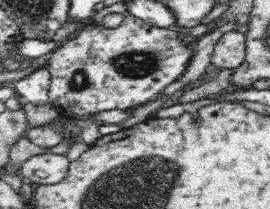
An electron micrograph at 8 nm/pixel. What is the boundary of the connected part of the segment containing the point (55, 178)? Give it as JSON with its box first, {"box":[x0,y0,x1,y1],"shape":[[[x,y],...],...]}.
{"box":[20,152,70,185],"shape":[[[51,152],[31,156],[20,165],[20,172],[38,185],[56,184],[66,178],[70,160]]]}

